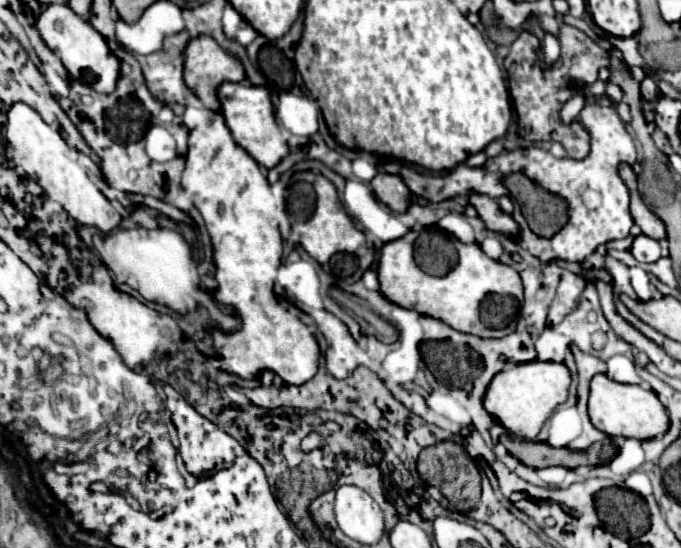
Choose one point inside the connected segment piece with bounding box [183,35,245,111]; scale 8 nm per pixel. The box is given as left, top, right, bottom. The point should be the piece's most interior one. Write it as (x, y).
(207, 65)

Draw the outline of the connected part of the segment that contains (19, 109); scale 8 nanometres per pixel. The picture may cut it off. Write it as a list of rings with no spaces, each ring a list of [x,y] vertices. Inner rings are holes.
[[[25,103],[11,105],[7,117],[7,141],[15,152],[12,159],[15,166],[9,167],[19,175],[25,173],[26,177],[37,181],[45,189],[45,193],[53,201],[57,201],[77,223],[93,225],[103,233],[113,231],[119,225],[121,215],[111,207],[107,197],[91,183],[87,173],[79,167],[77,151],[69,149],[59,129],[47,125],[41,115]]]

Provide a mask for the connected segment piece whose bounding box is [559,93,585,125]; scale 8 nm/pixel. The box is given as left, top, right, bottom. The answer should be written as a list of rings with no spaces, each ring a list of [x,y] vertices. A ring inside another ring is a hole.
[[[573,95],[565,105],[563,105],[563,109],[561,109],[561,113],[559,113],[559,117],[561,117],[561,121],[565,123],[565,125],[569,125],[569,123],[573,123],[575,119],[577,119],[577,115],[579,115],[579,111],[583,109],[583,105],[585,105],[585,97],[583,95]]]

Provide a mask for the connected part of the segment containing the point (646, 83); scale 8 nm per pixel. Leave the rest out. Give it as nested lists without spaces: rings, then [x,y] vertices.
[[[645,77],[645,79],[641,81],[641,97],[643,97],[645,101],[653,101],[653,99],[657,99],[657,95],[659,95],[659,91],[657,91],[655,81],[653,81],[651,77]]]

